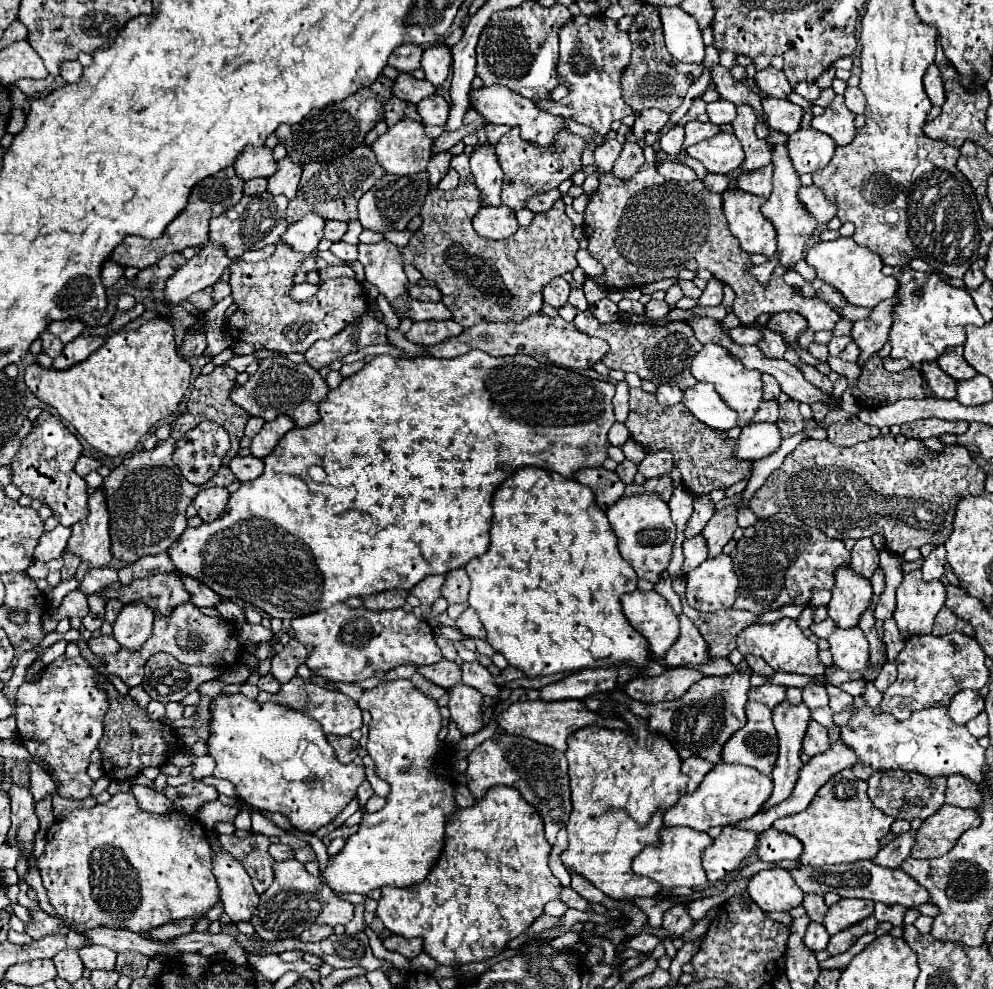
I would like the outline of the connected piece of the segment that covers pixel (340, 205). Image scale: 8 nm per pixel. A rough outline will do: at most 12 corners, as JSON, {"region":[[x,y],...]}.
{"region":[[360,145],[308,163],[286,221],[306,213],[352,221],[356,201],[384,175]]}

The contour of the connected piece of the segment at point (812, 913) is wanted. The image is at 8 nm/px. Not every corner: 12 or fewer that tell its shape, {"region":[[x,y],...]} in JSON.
{"region":[[804,895],[806,915],[822,923],[828,905],[822,895]]}

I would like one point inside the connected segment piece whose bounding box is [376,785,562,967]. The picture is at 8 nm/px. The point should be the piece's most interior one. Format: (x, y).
(491, 882)

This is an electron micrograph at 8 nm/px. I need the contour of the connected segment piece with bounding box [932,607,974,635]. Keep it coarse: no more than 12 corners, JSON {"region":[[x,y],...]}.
{"region":[[950,609],[936,615],[934,635],[952,631],[974,635],[974,629]]}

